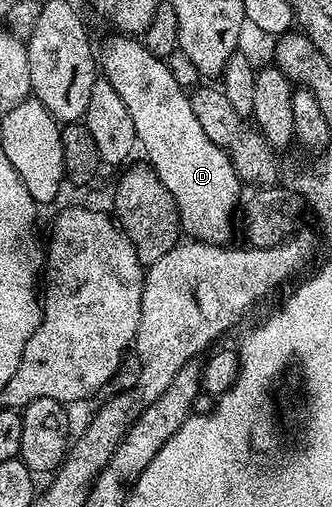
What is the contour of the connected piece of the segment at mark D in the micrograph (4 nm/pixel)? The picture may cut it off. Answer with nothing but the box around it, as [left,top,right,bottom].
[100,34,240,245]

